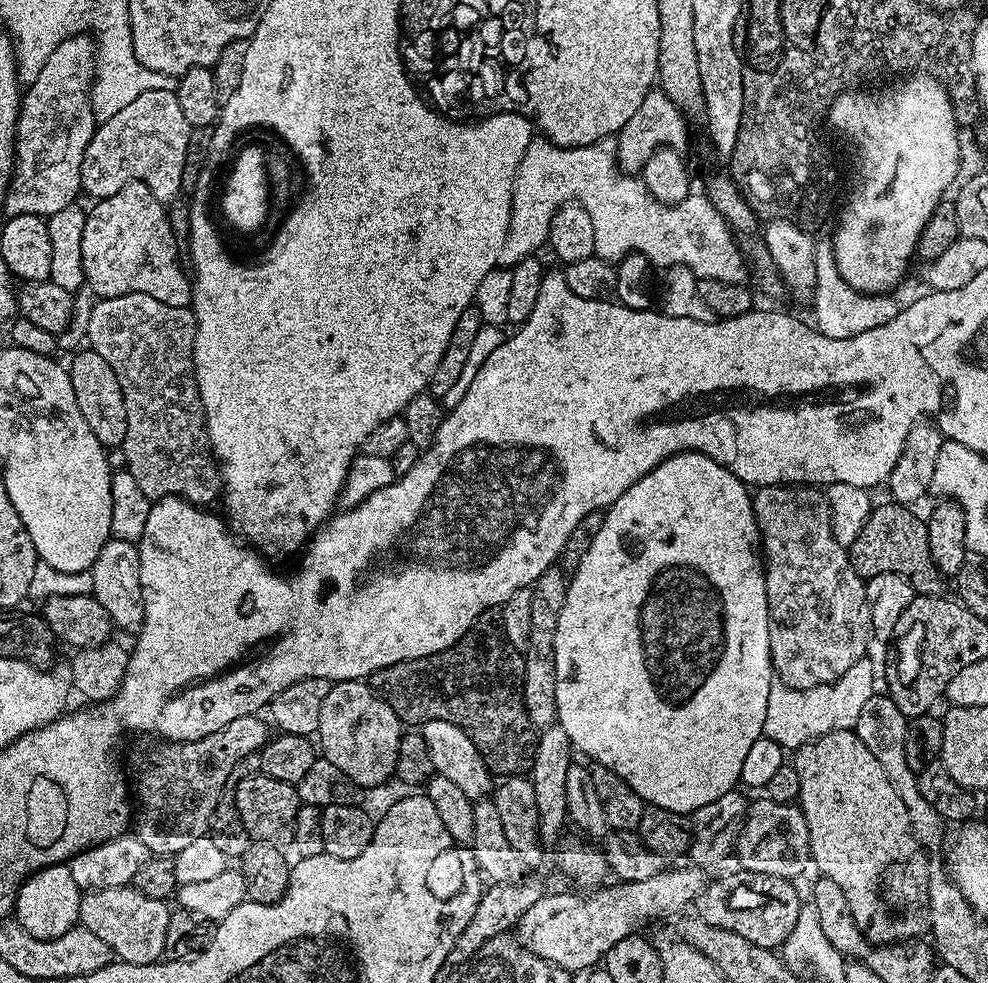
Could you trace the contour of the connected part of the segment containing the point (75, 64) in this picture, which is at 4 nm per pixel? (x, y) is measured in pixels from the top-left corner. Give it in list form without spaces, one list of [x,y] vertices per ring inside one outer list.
[[[77,34],[58,45],[50,58],[46,58],[42,70],[38,70],[38,78],[23,89],[20,117],[16,123],[16,159],[12,165],[12,181],[8,184],[8,195],[2,200],[5,217],[34,214],[47,218],[77,203],[76,195],[82,192],[82,158],[98,127],[90,95],[95,71],[96,45],[91,35]]]

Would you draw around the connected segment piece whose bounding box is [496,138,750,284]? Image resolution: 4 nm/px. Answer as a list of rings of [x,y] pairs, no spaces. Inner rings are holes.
[[[534,138],[530,146],[526,146],[526,154],[522,154],[522,162],[518,162],[514,178],[510,226],[502,242],[502,250],[498,250],[497,265],[515,266],[527,256],[539,253],[539,248],[545,247],[548,227],[554,214],[563,204],[572,201],[582,205],[586,214],[590,214],[590,222],[594,222],[594,255],[600,260],[619,262],[630,252],[640,252],[653,265],[685,264],[702,280],[744,284],[749,279],[746,257],[741,252],[736,237],[732,235],[732,229],[722,218],[722,214],[714,210],[707,195],[689,194],[677,204],[658,202],[648,193],[643,179],[621,172],[620,165],[616,163],[616,142],[612,138],[577,148],[563,148],[547,138]]]

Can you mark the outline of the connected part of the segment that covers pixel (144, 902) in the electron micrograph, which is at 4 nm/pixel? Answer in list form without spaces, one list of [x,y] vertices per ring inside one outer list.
[[[111,888],[97,892],[84,892],[81,898],[79,923],[90,934],[98,934],[106,946],[110,946],[113,957],[125,964],[155,964],[164,956],[166,946],[166,926],[170,926],[172,912],[169,905],[162,900],[146,898],[137,888]]]

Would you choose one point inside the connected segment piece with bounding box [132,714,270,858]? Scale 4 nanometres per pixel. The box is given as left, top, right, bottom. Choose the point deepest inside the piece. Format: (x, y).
(178, 785)

